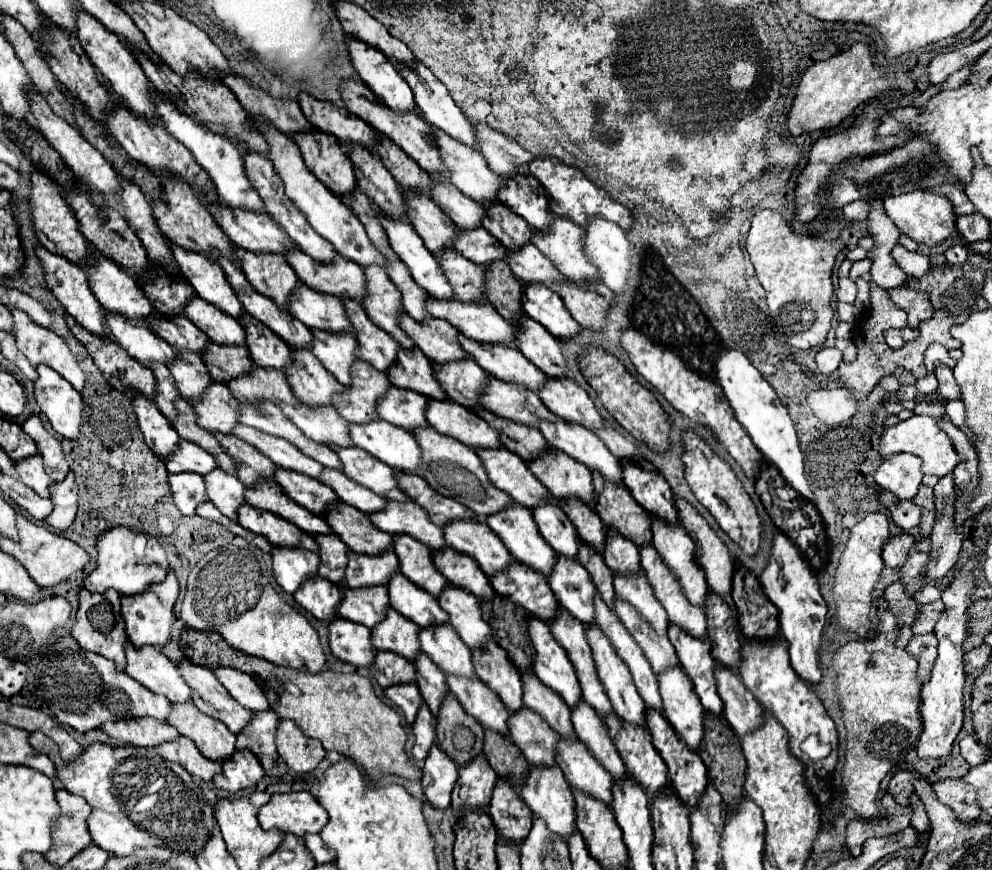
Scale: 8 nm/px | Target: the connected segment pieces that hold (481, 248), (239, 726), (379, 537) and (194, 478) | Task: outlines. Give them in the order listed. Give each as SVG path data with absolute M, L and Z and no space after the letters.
M459 230L457 234L457 246L455 250L469 258L475 264L489 264L493 260L505 260L505 246L497 242L487 230Z
M187 658L175 662L175 666L181 678L185 678L185 682L189 684L189 688L193 688L191 702L201 712L215 720L221 720L235 734L247 726L253 712L243 708L237 700L229 698L229 692L223 688L221 682L217 682L213 670L209 670L207 666L197 666Z
M337 502L337 506L325 514L325 522L329 522L333 534L337 534L353 552L381 554L383 550L393 548L391 534L375 528L367 514L349 504Z
M181 472L181 474L169 474L169 488L175 506L185 516L193 516L199 502L205 502L205 482L201 476L193 472Z

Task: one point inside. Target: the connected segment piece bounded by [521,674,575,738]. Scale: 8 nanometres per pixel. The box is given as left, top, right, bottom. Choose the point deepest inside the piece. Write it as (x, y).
(536, 695)

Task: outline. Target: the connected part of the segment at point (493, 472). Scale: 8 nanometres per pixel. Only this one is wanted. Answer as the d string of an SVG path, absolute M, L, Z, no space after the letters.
M475 448L493 486L507 492L515 502L533 508L549 498L549 490L529 472L527 464L505 448Z

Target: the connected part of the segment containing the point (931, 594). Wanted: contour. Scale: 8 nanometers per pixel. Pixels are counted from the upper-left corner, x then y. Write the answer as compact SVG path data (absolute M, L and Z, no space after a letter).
M925 584L917 593L915 593L915 600L919 604L923 605L929 602L940 600L941 594L942 592L935 586Z

